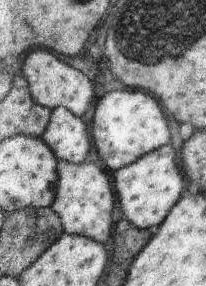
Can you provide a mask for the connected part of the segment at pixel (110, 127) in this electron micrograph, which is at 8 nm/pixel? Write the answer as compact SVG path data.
M141 90L107 92L97 102L91 132L101 160L113 171L119 171L169 142L167 118L159 102Z

